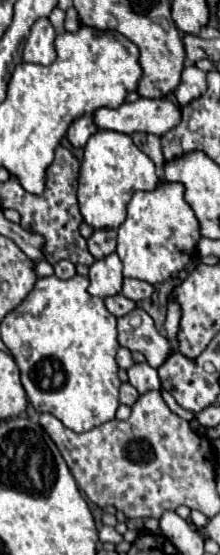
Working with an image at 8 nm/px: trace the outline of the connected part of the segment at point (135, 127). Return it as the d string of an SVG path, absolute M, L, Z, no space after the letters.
M137 99L133 103L123 103L117 109L99 109L93 115L99 129L109 129L117 133L153 133L163 135L177 127L181 121L179 105L169 99Z

